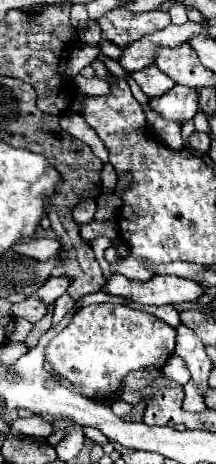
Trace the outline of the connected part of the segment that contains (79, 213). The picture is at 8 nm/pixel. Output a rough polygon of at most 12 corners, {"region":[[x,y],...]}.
{"region":[[82,202],[76,206],[76,224],[88,224],[94,220],[96,202]]}

